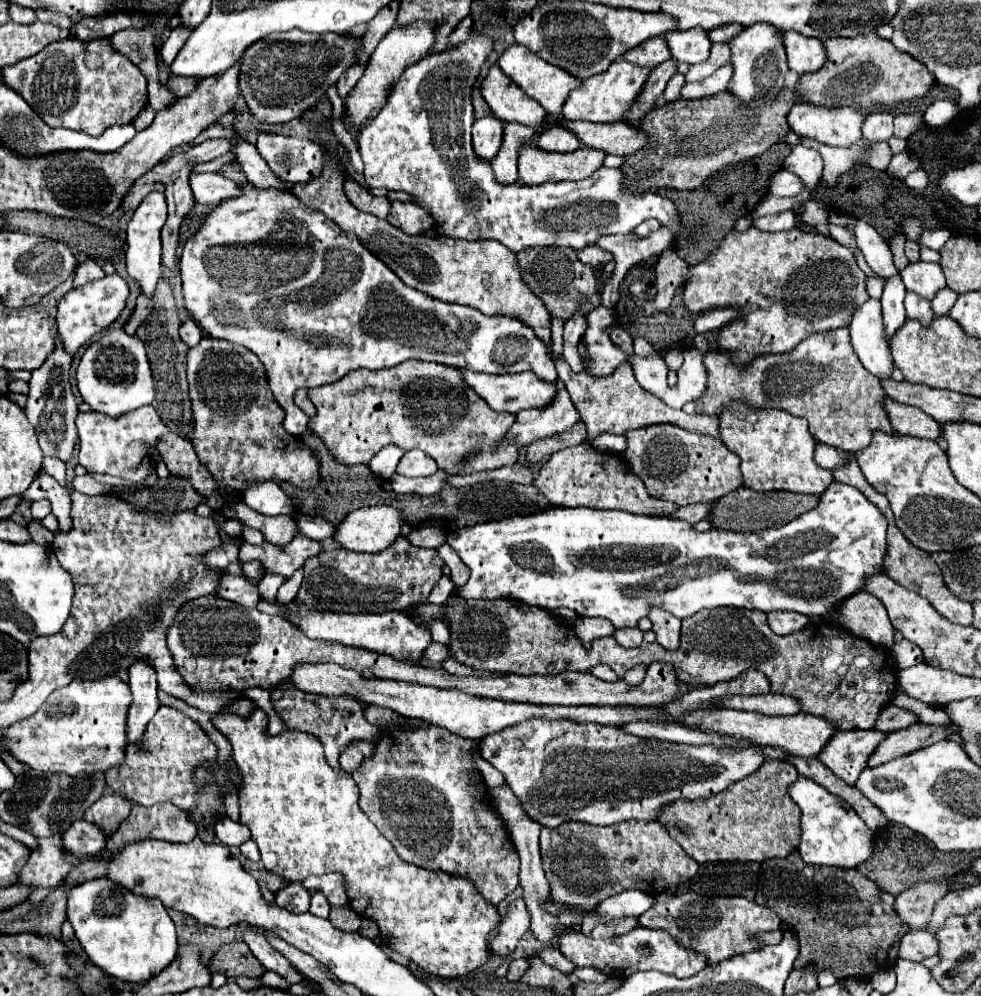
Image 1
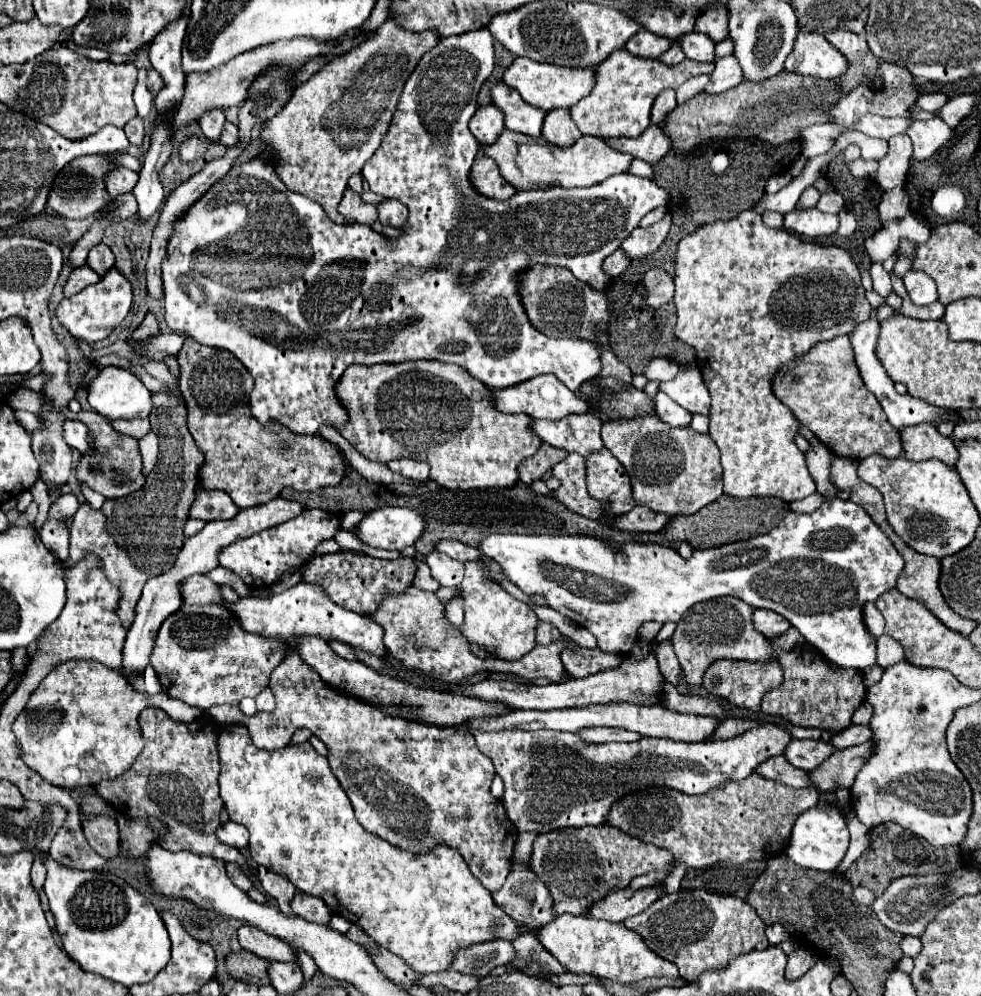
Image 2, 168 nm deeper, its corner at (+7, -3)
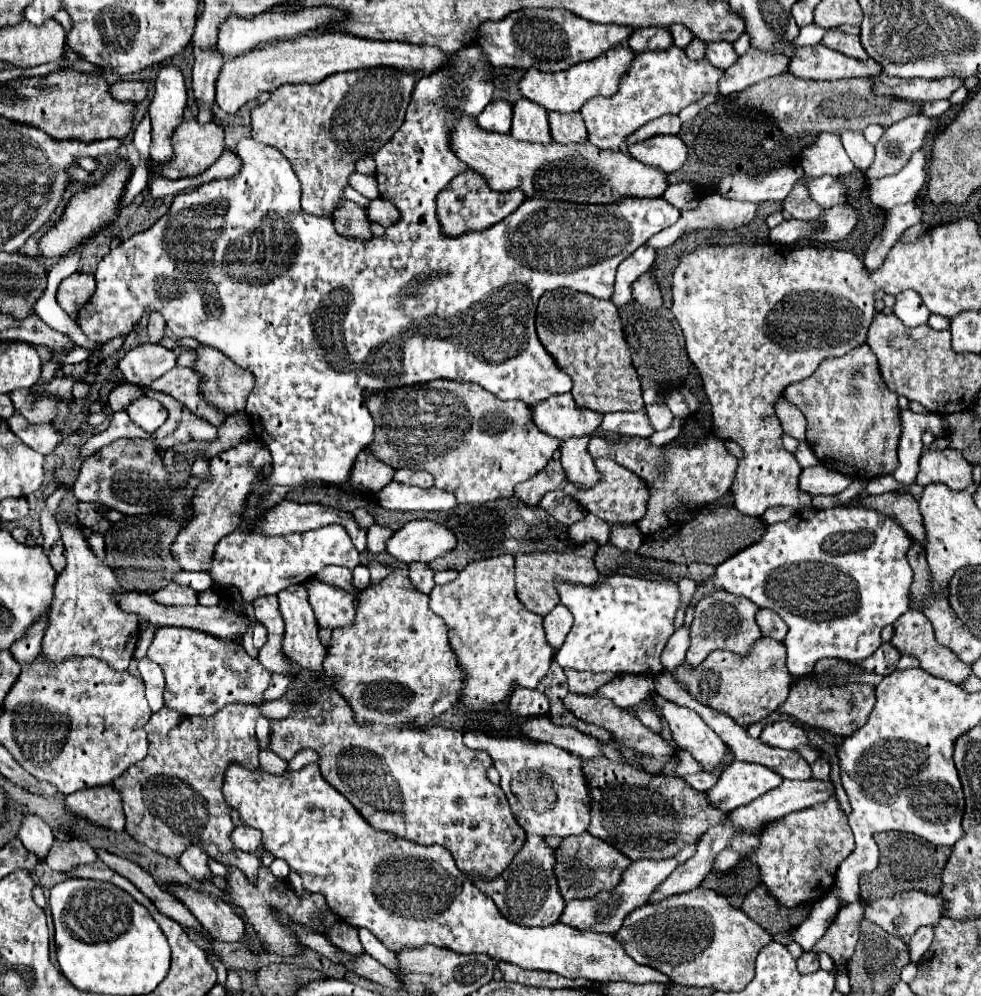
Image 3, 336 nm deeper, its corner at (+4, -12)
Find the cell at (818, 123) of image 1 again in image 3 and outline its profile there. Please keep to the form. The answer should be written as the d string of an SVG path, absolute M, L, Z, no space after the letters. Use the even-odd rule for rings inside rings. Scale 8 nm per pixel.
M878 74L874 78L872 92L878 96L896 96L906 102L930 102L948 98L956 88L962 86L958 78L942 78L942 80L922 80L922 78L890 78L886 74Z

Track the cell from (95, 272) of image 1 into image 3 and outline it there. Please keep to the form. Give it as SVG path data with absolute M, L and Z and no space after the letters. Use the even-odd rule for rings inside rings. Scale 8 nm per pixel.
M74 272L66 280L62 280L58 294L56 294L56 300L70 316L74 316L92 298L94 288L96 288L94 274Z

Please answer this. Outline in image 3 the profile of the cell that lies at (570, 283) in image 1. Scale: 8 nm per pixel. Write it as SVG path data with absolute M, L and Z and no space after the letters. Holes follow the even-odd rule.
M570 288L544 292L538 302L536 330L542 346L574 380L572 396L578 406L600 414L636 412L644 406L640 380L630 362L630 350L622 334L622 322L610 300L598 300Z

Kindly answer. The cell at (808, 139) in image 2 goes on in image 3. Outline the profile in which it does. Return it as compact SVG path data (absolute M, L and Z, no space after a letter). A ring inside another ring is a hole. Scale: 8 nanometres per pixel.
M870 124L870 126L866 126L864 130L862 130L862 134L864 134L864 138L870 142L870 144L876 144L878 142L878 138L884 134L884 126L878 126L878 124Z

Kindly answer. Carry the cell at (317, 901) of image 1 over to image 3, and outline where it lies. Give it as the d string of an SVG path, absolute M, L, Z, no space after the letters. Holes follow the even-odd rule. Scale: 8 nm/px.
M360 928L358 930L358 936L360 936L360 942L362 942L362 946L364 946L364 950L372 956L372 958L376 958L380 964L384 964L386 968L390 968L390 970L394 970L394 972L398 972L398 958L396 958L396 954L392 952L392 950L388 950L370 930L366 930L366 928Z

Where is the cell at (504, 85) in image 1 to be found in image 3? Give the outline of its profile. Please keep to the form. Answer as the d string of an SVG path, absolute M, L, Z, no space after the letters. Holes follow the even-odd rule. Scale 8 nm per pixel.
M526 98L514 102L512 136L522 142L538 142L538 144L552 142L548 128L548 112Z

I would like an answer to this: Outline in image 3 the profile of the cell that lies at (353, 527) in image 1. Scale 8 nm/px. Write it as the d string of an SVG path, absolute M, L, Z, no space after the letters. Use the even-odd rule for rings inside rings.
M412 520L396 530L388 542L386 552L404 564L430 562L450 552L456 544L456 536L430 520Z

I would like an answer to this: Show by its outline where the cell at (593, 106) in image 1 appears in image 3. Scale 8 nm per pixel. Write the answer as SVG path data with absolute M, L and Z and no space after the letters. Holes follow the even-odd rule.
M676 46L664 52L636 54L614 96L592 98L582 106L580 114L588 128L588 140L602 150L622 150L626 138L646 122L662 114L678 114L684 106L700 100L704 94L718 94L718 80L722 74L722 70L710 66L706 60L688 60L684 50Z

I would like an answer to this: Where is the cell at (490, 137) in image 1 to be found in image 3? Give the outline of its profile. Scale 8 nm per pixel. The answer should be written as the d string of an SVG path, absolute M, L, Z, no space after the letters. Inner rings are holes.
M504 100L490 102L484 112L476 118L478 126L486 132L498 132L498 134L508 134L510 132L510 122L512 122L512 104Z

